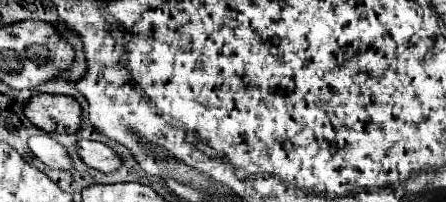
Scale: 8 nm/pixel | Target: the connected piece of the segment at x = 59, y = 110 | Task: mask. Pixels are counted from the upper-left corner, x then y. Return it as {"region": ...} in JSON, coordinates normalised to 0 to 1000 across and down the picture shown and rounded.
{"region":[[[85,460],[49,520],[49,559],[103,658],[170,658],[179,629],[179,520],[157,470]]]}

